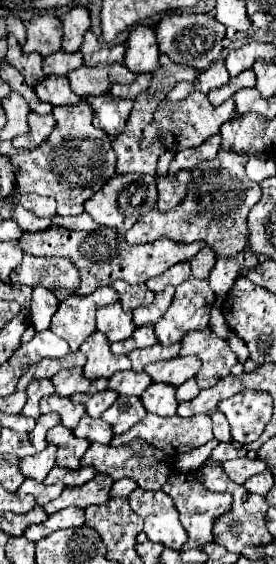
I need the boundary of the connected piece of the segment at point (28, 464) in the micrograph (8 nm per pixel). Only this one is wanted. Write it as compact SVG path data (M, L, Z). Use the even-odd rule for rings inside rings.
M48 444L46 450L42 450L34 456L22 458L20 460L20 470L22 470L24 476L42 482L48 476L48 472L52 470L54 464L56 464L56 448L52 444Z

